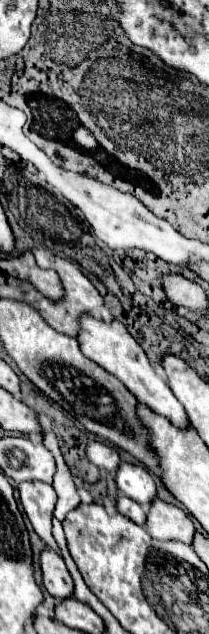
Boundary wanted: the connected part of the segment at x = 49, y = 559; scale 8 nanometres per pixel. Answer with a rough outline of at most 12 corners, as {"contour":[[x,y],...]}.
{"contour":[[46,549],[40,555],[44,587],[52,597],[74,595],[62,557]]}

